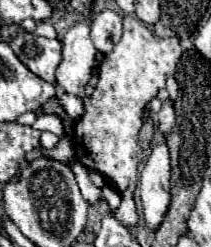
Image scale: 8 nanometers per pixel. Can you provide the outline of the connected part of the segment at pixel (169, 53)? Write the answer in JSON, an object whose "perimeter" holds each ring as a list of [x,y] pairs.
{"perimeter":[[[125,16],[123,36],[103,58],[95,92],[93,96],[85,98],[85,114],[75,126],[73,144],[77,158],[85,168],[97,170],[113,182],[115,190],[121,194],[121,206],[115,212],[115,218],[125,226],[133,226],[139,220],[133,190],[137,186],[137,164],[141,160],[137,134],[143,124],[143,108],[157,96],[159,88],[165,88],[165,80],[175,76],[179,58],[181,46],[177,38],[155,38],[139,18]]]}

